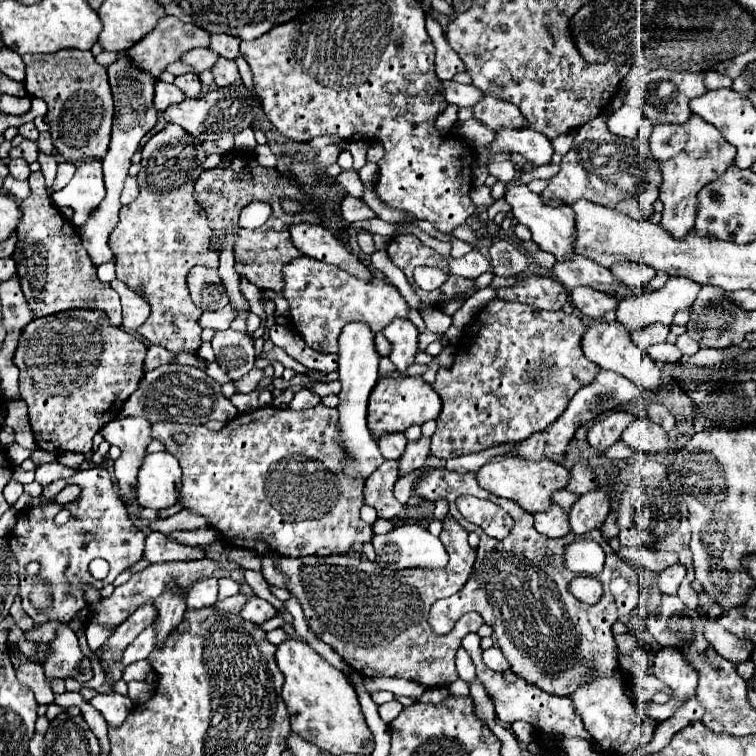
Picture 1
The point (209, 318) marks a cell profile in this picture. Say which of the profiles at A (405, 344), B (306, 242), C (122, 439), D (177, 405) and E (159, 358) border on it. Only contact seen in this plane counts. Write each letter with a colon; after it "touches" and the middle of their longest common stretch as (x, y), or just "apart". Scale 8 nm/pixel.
A: apart
B: apart
C: apart
D: apart
E: apart

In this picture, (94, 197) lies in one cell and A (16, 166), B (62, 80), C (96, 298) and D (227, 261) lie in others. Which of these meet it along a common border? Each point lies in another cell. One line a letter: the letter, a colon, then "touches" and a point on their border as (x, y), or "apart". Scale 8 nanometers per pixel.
A: apart
B: touches (91, 159)
C: touches (53, 201)
D: apart

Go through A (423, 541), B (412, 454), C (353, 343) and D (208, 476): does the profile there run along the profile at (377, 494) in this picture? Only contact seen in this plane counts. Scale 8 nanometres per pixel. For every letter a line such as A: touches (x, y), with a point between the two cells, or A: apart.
A: touches (413, 519)
B: touches (397, 468)
C: touches (374, 470)
D: touches (363, 492)

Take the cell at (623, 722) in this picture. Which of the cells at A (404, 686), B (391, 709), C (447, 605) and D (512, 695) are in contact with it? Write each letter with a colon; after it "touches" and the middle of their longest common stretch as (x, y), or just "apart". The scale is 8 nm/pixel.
A: apart
B: apart
C: touches (580, 685)
D: touches (580, 717)

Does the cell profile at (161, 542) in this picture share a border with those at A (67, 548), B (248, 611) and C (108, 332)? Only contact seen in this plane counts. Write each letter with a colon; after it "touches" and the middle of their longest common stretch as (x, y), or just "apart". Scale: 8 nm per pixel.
A: touches (143, 549)
B: apart
C: apart

